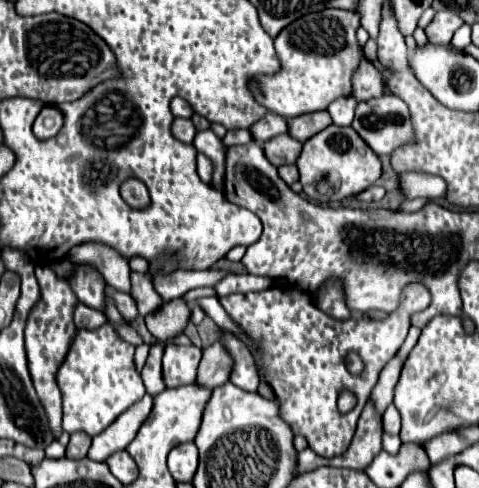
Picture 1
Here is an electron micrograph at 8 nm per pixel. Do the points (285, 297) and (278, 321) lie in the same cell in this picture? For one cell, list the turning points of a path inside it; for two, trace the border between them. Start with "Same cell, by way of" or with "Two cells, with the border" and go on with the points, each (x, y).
Same cell, by way of (282, 309)

